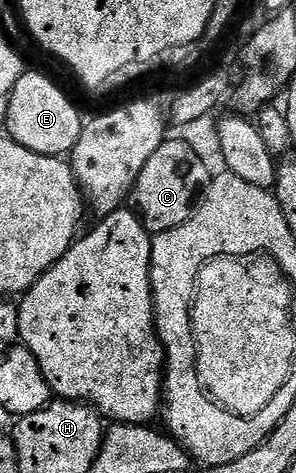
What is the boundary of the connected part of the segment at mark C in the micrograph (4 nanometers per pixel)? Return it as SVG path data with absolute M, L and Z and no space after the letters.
M165 138L136 179L135 206L144 221L144 227L151 234L157 235L184 224L196 210L211 180L212 172L186 140Z

